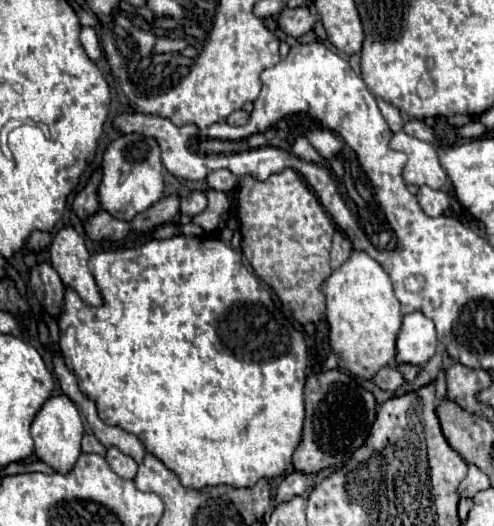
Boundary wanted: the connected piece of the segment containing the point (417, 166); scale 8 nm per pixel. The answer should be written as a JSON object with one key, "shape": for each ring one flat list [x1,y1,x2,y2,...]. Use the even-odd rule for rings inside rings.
{"shape":[[403,131,395,133,391,139,391,147,395,151,403,151,407,155,407,163,403,169,405,183,411,185,427,185,431,189,443,189,449,181,447,173,439,163,437,149,431,143,419,141]]}

